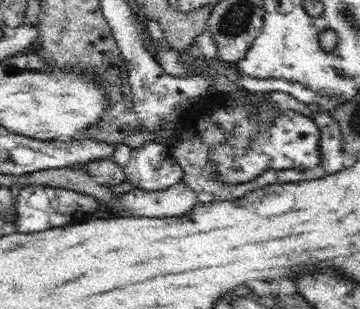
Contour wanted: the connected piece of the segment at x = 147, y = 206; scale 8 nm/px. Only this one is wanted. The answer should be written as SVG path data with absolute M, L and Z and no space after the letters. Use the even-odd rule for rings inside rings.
M183 180L158 191L135 188L118 197L124 210L132 210L140 217L184 216L197 202L196 193Z

